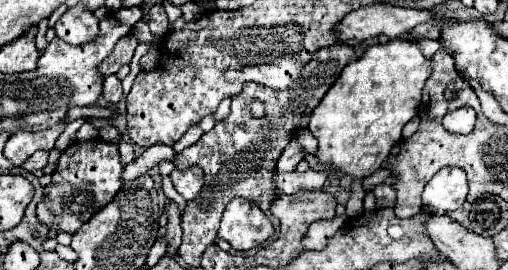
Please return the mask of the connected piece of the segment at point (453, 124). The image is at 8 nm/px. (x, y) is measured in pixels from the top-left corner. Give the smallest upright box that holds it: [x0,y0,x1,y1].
[443,108,475,134]

